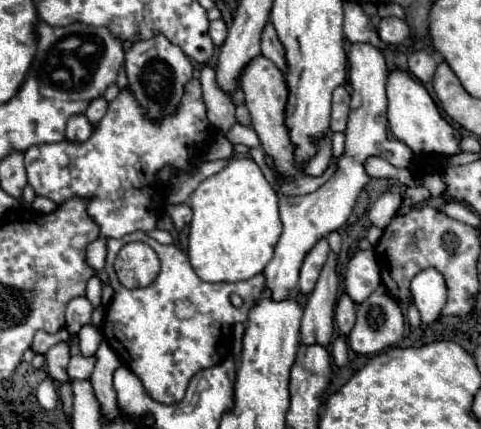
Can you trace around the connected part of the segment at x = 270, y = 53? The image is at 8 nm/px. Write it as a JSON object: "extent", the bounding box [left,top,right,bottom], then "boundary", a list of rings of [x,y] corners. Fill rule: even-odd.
{"extent":[261,23,287,71],"boundary":[[[271,23],[265,25],[265,31],[263,31],[263,37],[261,37],[261,51],[263,55],[273,61],[281,71],[287,71],[287,61],[285,61],[285,47],[281,45],[275,29]]]}

